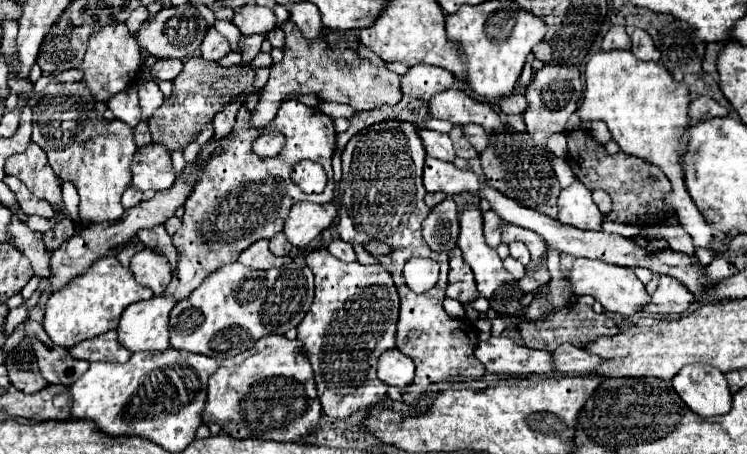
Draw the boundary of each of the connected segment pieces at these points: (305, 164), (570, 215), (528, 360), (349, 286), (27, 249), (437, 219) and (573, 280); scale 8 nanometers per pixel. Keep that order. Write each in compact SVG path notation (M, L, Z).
M299 161L293 165L291 179L303 193L323 193L327 185L327 175L323 173L323 167L315 161Z
M575 181L571 187L563 189L557 205L559 205L557 221L577 229L591 229L591 231L601 229L603 215L593 203L591 191L581 181Z
M491 337L477 345L475 357L485 365L487 373L499 377L529 377L553 371L547 351L517 345L505 337Z
M325 247L311 251L305 261L315 275L315 299L303 321L297 325L297 339L305 343L307 359L315 373L323 413L343 419L359 409L367 409L387 399L387 385L377 379L377 359L383 351L395 347L399 297L391 275L379 265L361 265L357 261L343 263Z
M13 215L13 223L9 225L9 231L15 239L15 247L31 261L35 275L51 277L51 267L49 267L51 253L43 245L43 233L31 231L25 223L19 221L17 215Z
M447 197L435 205L421 227L423 239L433 251L451 251L457 245L459 235L459 215L455 201Z
M583 257L575 259L575 265L569 271L569 283L575 289L575 295L591 295L603 305L605 311L621 313L627 317L643 311L643 305L651 301L651 295L647 293L645 285L635 277L631 269L609 265L599 259L583 259Z

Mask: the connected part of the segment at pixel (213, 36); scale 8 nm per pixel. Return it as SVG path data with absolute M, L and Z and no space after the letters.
M209 29L203 43L201 43L201 57L207 59L207 61L219 61L229 51L231 51L229 41L225 41L225 37L219 31Z

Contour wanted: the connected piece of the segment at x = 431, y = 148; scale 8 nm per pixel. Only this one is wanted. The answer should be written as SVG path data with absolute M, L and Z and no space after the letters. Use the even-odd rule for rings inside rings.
M419 129L419 137L423 141L427 155L441 159L441 161L453 161L455 149L453 149L451 137L447 133L437 133L431 129Z

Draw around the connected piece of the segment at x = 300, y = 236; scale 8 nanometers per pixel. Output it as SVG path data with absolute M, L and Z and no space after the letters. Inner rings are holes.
M295 203L285 221L283 233L291 245L305 247L313 239L317 239L327 227L331 227L335 215L337 207L333 203Z

